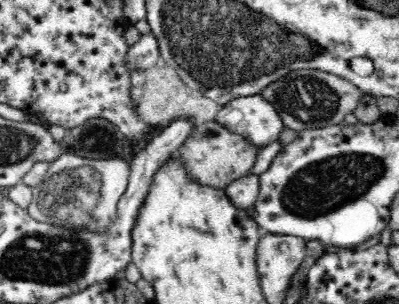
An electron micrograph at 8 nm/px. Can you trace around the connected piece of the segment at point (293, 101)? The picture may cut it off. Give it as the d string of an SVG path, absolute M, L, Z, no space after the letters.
M299 69L262 88L260 95L273 105L285 127L299 132L341 124L345 115L353 113L359 100L367 93L340 76L313 69Z

